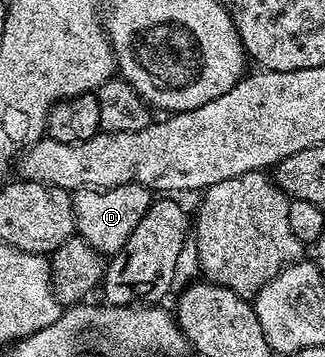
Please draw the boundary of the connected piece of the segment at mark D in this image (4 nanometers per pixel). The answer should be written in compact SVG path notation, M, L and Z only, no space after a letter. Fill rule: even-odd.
M138 182L112 188L78 190L73 194L73 220L76 233L101 255L118 254L154 200L154 195Z

